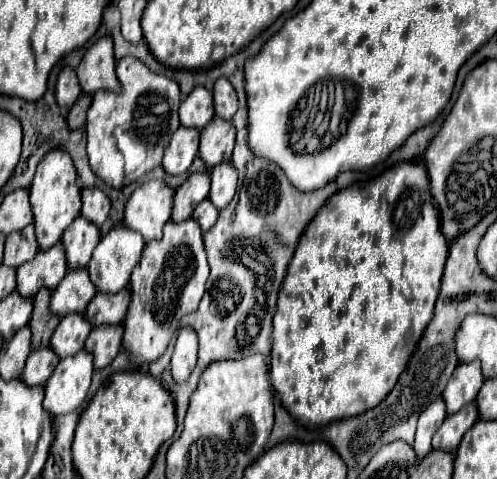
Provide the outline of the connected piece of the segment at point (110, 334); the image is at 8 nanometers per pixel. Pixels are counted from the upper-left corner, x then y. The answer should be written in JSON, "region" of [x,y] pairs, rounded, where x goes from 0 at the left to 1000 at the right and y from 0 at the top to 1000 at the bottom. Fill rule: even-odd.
{"region":[[[195,681],[183,689],[171,731],[187,739],[191,768],[203,772],[227,756],[235,735],[243,731],[243,701],[247,701],[247,681]]]}

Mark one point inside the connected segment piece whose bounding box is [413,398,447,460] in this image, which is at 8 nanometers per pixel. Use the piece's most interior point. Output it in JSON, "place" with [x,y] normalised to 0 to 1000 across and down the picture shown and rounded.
{"place":[869,873]}

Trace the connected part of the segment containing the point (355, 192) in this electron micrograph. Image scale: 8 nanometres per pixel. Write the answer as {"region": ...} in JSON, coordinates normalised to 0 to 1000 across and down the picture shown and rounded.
{"region":[[[807,338],[767,363],[759,376],[738,384],[706,384],[694,397],[670,405],[650,434],[638,443],[638,451],[618,468],[606,505],[598,509],[594,534],[581,551],[577,576],[569,585],[553,660],[549,660],[549,731],[545,731],[545,806],[565,823],[565,839],[577,852],[577,860],[614,894],[650,889],[670,877],[690,877],[706,868],[722,868],[746,852],[755,852],[795,806],[803,781],[815,772],[843,706],[851,701],[855,681],[871,664],[871,643],[883,618],[891,559],[903,526],[903,505],[887,489],[883,476],[883,451],[879,434],[871,426],[871,413],[863,405],[863,372],[859,355],[847,342],[831,338]]]}

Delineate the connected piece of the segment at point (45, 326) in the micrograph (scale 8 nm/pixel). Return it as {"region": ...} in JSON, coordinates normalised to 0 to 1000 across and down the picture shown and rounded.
{"region":[[[82,601],[74,610],[74,618],[66,622],[66,656],[62,656],[62,672],[58,672],[58,685],[62,685],[62,718],[66,718],[66,731],[74,727],[91,727],[99,722],[99,710],[119,676],[119,660],[103,656],[99,647],[99,626],[103,626],[103,610],[95,601]]]}

